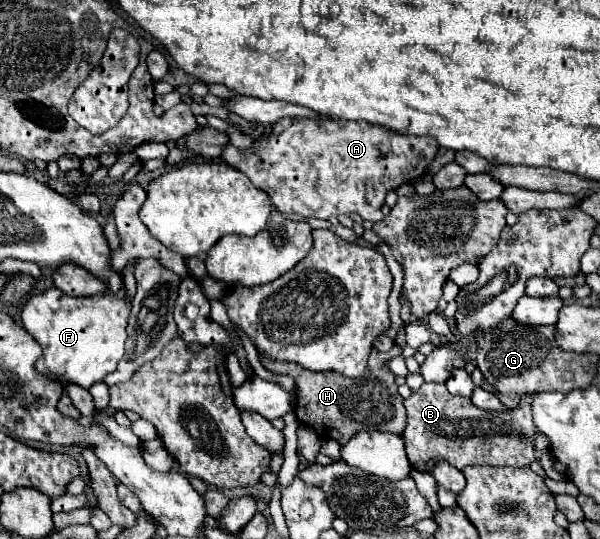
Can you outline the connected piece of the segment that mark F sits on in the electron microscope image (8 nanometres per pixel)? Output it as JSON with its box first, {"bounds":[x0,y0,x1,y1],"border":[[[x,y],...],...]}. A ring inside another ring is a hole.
{"bounds":[20,286,130,388],"border":[[[126,286],[116,294],[104,290],[92,298],[74,298],[58,288],[48,288],[24,302],[20,318],[24,330],[32,334],[42,348],[36,368],[62,384],[74,382],[82,388],[90,388],[94,382],[100,382],[106,374],[114,372],[116,364],[122,360],[126,352],[128,314],[130,304],[126,300]]]}

